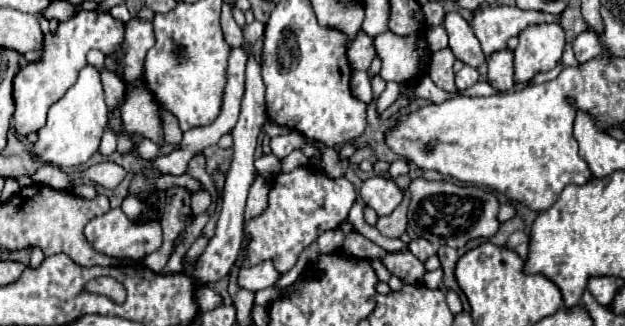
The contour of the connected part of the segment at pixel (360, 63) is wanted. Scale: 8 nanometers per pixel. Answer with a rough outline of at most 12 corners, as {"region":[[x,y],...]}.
{"region":[[359,32],[347,50],[353,70],[367,72],[375,58],[371,38]]}

